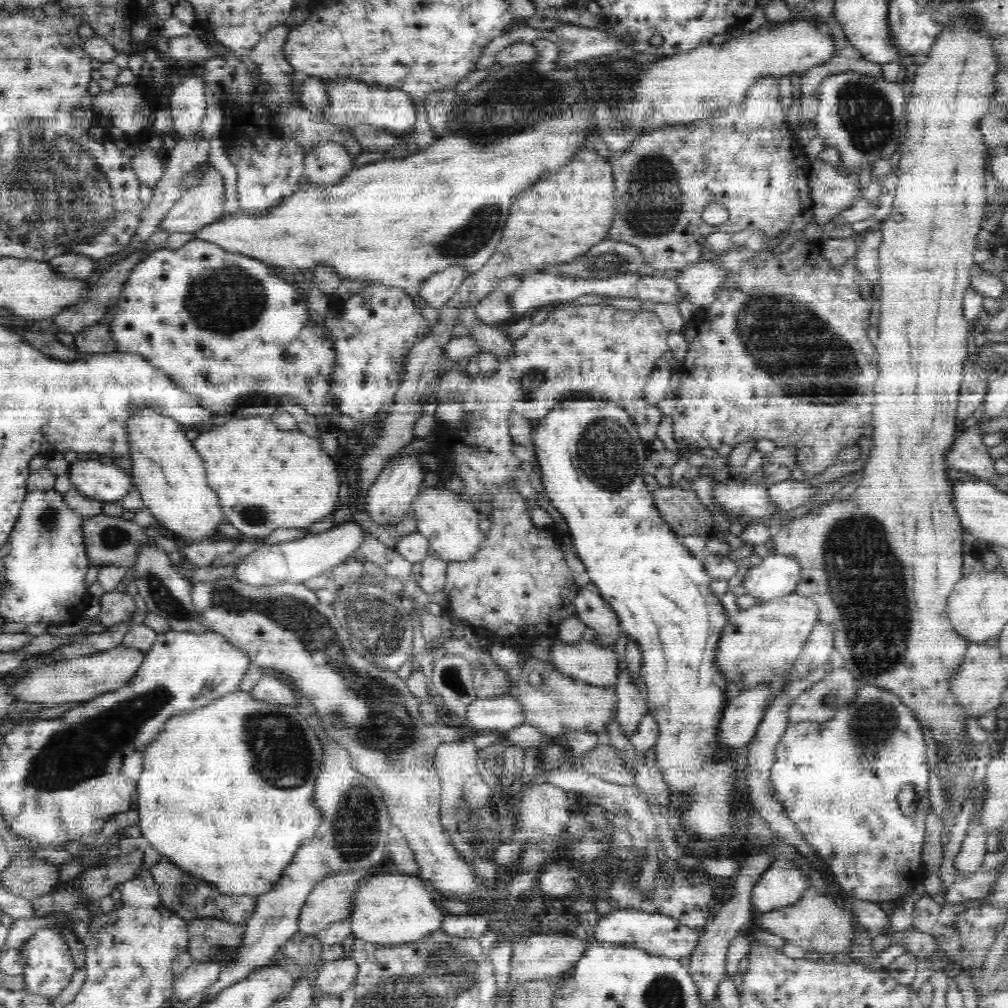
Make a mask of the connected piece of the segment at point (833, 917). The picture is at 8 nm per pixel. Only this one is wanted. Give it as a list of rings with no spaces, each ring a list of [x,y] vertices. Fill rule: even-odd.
[[[812,886],[800,902],[762,914],[762,930],[783,937],[804,950],[814,952],[848,953],[853,940],[851,914],[820,887]]]

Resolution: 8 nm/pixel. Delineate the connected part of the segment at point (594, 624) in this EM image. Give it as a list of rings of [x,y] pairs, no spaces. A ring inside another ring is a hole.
[[[582,588],[575,598],[575,607],[579,619],[598,631],[596,641],[613,646],[621,630],[611,604],[602,595]]]

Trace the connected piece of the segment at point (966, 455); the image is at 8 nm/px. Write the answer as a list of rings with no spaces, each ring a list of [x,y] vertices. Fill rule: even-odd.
[[[980,420],[975,426],[965,428],[956,440],[956,448],[952,450],[951,464],[953,470],[962,470],[976,475],[981,482],[987,482],[995,472],[995,460],[990,457],[990,448],[984,444],[984,432],[978,426]]]

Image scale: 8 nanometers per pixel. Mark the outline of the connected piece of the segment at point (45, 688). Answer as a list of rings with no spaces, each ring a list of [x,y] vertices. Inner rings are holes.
[[[124,644],[84,658],[58,663],[35,670],[17,686],[18,700],[36,700],[56,707],[64,703],[86,702],[128,686],[147,662],[147,651]]]

